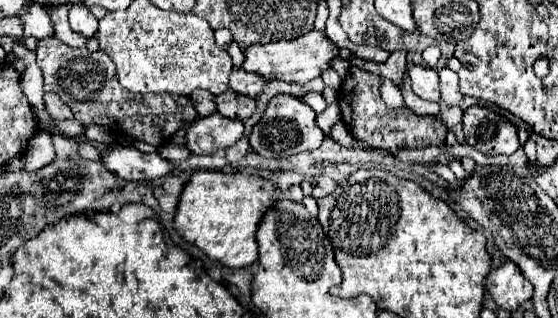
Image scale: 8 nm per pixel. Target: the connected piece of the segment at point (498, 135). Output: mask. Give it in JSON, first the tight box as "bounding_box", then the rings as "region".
{"bounding_box":[463,105,519,155],"region":[[[473,105],[463,115],[465,141],[483,155],[511,155],[519,149],[517,127],[503,115]]]}

